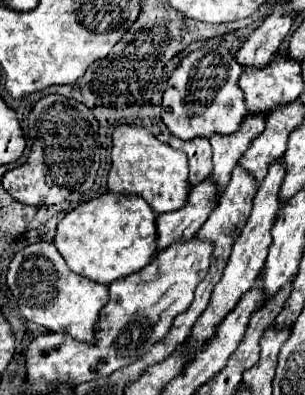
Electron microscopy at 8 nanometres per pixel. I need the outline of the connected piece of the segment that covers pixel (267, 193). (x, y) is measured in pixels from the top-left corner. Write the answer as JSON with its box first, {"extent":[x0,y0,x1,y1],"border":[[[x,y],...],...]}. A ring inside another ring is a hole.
{"extent":[192,161,286,351],"border":[[[274,161],[268,169],[268,175],[264,177],[256,197],[254,197],[254,209],[248,217],[248,223],[246,227],[242,229],[240,237],[236,239],[234,247],[232,247],[232,255],[228,259],[228,265],[224,269],[224,275],[222,279],[218,281],[218,285],[214,287],[214,293],[212,293],[212,299],[208,303],[208,307],[204,309],[204,313],[198,317],[192,333],[196,333],[196,337],[200,337],[200,345],[196,345],[196,351],[214,335],[214,329],[216,325],[222,321],[222,317],[232,309],[236,307],[238,299],[242,297],[242,293],[246,293],[252,285],[254,285],[254,279],[260,275],[262,267],[264,267],[264,261],[266,261],[266,255],[268,255],[268,247],[272,243],[272,225],[276,223],[276,215],[278,215],[278,209],[280,209],[280,185],[286,177],[286,169],[284,169],[284,163],[282,161]]]}

